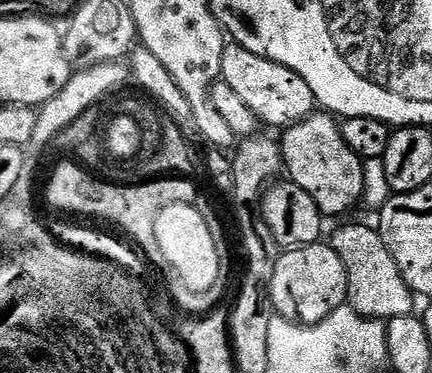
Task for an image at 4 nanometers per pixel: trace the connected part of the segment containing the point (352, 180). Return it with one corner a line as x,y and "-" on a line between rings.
317,111
297,125
290,125
279,137
284,172
319,207
326,218
337,217
359,205
363,195
363,162
343,143
338,122
332,116

